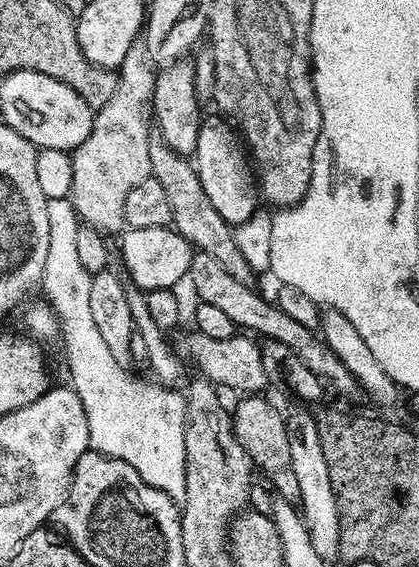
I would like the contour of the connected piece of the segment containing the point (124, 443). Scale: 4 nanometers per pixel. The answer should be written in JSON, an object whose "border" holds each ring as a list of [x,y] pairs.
{"border":[[[68,197],[50,198],[48,199],[48,206],[46,207],[46,219],[50,225],[50,241],[46,247],[46,267],[44,268],[44,279],[42,282],[42,294],[44,293],[43,300],[51,305],[52,312],[58,318],[58,333],[62,338],[64,336],[64,357],[68,360],[68,373],[73,377],[74,388],[77,395],[82,399],[84,404],[84,411],[86,415],[86,423],[88,424],[88,439],[89,442],[94,443],[94,449],[97,453],[107,453],[110,457],[117,457],[126,463],[132,465],[138,471],[138,475],[142,479],[155,487],[160,489],[161,492],[168,494],[173,499],[183,498],[186,491],[186,471],[184,470],[184,418],[186,416],[186,397],[183,392],[178,392],[175,388],[165,387],[159,383],[151,383],[147,385],[146,382],[140,381],[135,385],[132,381],[127,381],[124,378],[125,370],[117,365],[116,360],[110,355],[110,347],[106,347],[106,343],[102,343],[102,335],[98,335],[98,327],[94,327],[94,319],[90,312],[90,283],[92,282],[91,276],[85,273],[82,265],[80,265],[77,256],[77,244],[75,243],[75,235],[78,234],[81,226],[78,224],[76,216],[76,209],[73,208],[71,200]]]}

